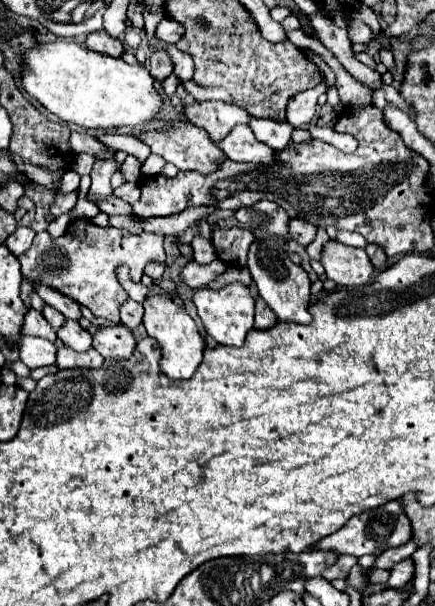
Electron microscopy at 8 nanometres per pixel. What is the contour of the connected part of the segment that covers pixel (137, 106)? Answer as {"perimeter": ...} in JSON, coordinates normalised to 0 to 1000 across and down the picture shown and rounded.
{"perimeter":[[[97,71],[55,91],[55,147],[83,160],[115,186],[152,203],[211,216],[276,210],[326,213],[359,200],[372,183],[372,157],[354,144],[354,127],[326,107],[294,107],[280,97],[216,87],[175,71]]]}

